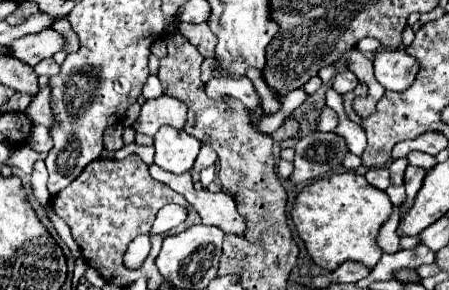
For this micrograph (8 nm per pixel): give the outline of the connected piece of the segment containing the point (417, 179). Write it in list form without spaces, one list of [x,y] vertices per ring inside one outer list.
[[[408,165],[406,175],[404,175],[404,187],[406,187],[406,195],[408,195],[408,199],[406,199],[406,203],[402,205],[402,213],[404,213],[404,211],[410,207],[410,203],[414,201],[418,189],[422,187],[422,179],[424,179],[424,175],[426,175],[426,171],[424,171],[422,167],[412,167],[412,165]]]

